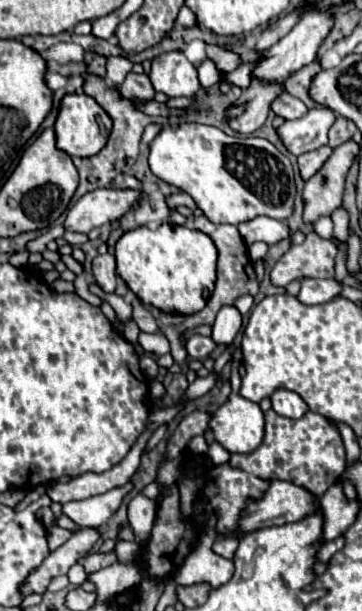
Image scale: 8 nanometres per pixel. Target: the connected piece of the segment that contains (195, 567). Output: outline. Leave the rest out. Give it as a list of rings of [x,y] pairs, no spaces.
[[[211,511],[209,527],[207,531],[201,533],[201,545],[189,553],[185,565],[175,575],[177,585],[193,585],[199,581],[207,581],[211,583],[211,587],[217,587],[217,585],[225,585],[225,581],[233,577],[233,561],[211,551],[211,545],[217,539],[215,523],[217,523],[217,515],[215,511]]]

